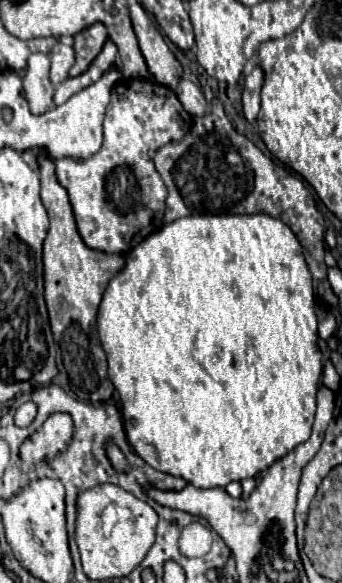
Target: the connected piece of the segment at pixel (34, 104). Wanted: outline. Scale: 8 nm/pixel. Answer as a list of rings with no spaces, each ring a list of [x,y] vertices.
[[[33,54],[29,58],[27,74],[23,78],[23,90],[33,114],[43,114],[55,106],[53,84],[49,80],[49,66],[51,62],[47,54]]]

